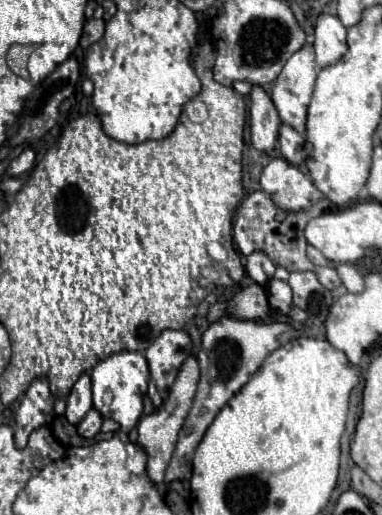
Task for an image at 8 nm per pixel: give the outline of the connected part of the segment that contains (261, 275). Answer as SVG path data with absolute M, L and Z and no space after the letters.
M257 251L257 253L251 253L247 257L247 263L245 263L245 269L247 269L247 275L259 283L259 285L265 285L273 279L273 273L275 273L275 265L269 261L269 257L265 257L265 253Z

